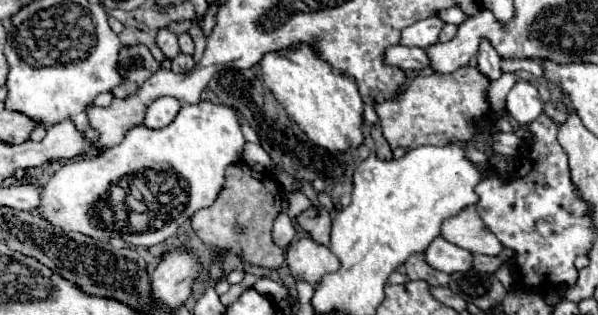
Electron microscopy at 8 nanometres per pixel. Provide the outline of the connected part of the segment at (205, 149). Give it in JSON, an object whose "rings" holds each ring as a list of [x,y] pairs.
{"rings":[[[200,101],[196,105],[184,105],[176,119],[164,129],[148,129],[144,125],[132,127],[122,143],[106,149],[92,159],[66,161],[46,185],[42,185],[42,207],[36,215],[44,217],[52,225],[68,231],[78,231],[90,237],[100,237],[104,227],[96,221],[98,203],[106,197],[108,189],[118,183],[120,177],[138,171],[168,171],[188,181],[188,209],[176,217],[176,225],[188,221],[198,209],[212,205],[224,185],[224,171],[238,161],[246,139],[240,131],[236,113],[230,107]]]}

